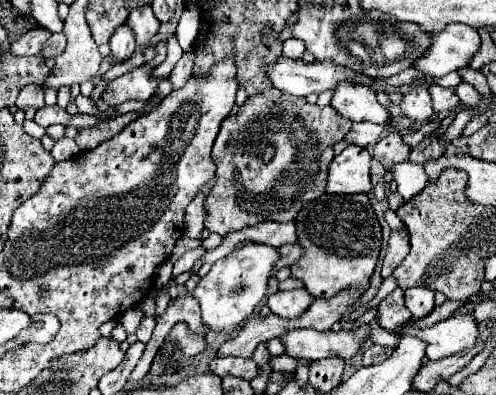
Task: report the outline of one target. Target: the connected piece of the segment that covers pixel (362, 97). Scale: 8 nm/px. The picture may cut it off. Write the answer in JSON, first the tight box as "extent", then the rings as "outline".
{"extent":[330,85,390,123],"outline":[[[342,85],[334,91],[330,105],[350,121],[388,123],[390,113],[376,101],[376,95],[366,85]]]}

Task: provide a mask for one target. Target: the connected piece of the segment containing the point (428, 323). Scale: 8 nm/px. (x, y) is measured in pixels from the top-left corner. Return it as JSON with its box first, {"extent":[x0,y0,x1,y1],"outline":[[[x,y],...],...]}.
{"extent":[416,301,466,327],"outline":[[[446,301],[446,303],[442,303],[440,307],[434,307],[434,311],[432,311],[430,315],[426,315],[426,317],[420,319],[420,321],[416,321],[416,325],[418,325],[418,327],[432,327],[432,325],[436,325],[436,323],[448,319],[448,317],[450,317],[458,307],[462,307],[462,305],[466,305],[466,301]]]}

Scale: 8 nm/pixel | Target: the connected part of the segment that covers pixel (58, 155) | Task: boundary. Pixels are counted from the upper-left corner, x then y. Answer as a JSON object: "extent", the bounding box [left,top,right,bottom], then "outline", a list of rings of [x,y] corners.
{"extent":[50,137,80,161],"outline":[[[64,137],[64,139],[56,141],[56,145],[54,145],[54,149],[50,153],[52,153],[52,157],[56,161],[66,161],[66,159],[72,159],[74,155],[78,155],[80,153],[80,147],[74,143],[74,139]]]}

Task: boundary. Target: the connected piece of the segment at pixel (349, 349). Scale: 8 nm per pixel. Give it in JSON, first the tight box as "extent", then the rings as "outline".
{"extent":[282,325,370,359],"outline":[[[360,325],[354,329],[340,331],[314,331],[314,329],[296,329],[282,337],[286,345],[286,355],[302,359],[324,359],[340,357],[352,359],[360,353],[362,345],[370,339],[370,327]]]}

